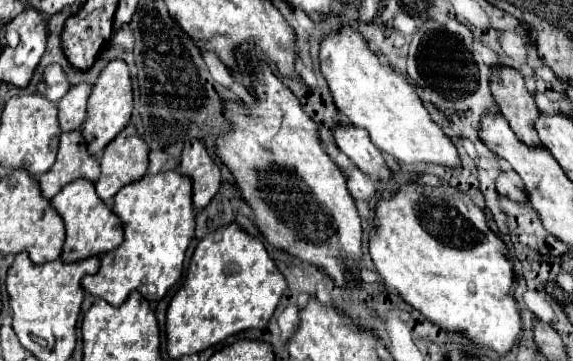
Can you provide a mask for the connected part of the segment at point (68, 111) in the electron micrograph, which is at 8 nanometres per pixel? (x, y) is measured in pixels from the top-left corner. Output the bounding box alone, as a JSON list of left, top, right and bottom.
[56,83,92,131]

